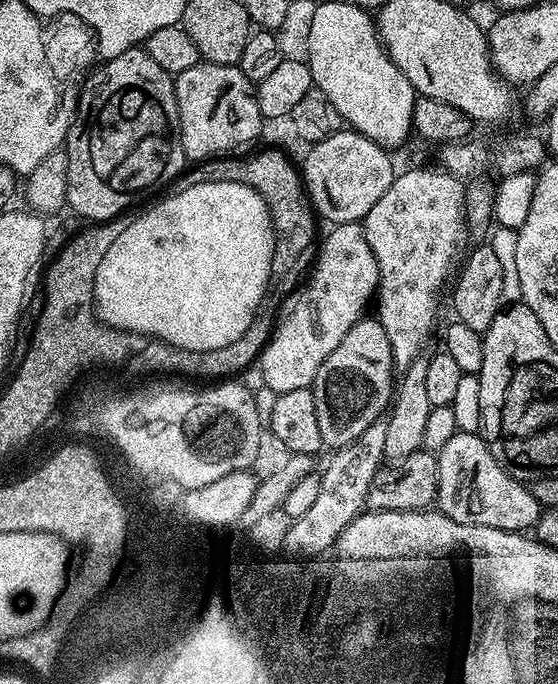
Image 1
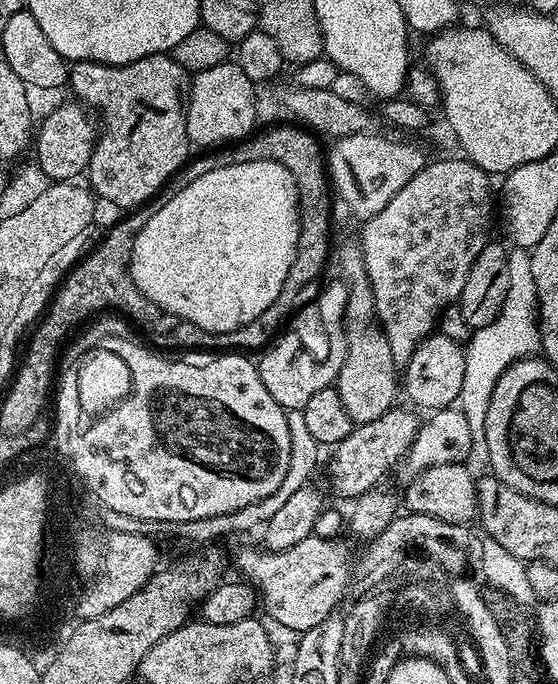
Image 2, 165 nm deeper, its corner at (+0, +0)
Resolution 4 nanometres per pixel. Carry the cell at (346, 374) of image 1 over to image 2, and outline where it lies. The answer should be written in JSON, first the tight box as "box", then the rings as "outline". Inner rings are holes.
{"box":[334,243,398,424],"outline":[[[359,243],[341,246],[340,268],[344,271],[343,283],[348,285],[348,301],[344,311],[348,349],[334,387],[338,398],[342,398],[342,406],[346,406],[346,414],[350,414],[356,424],[365,424],[386,414],[386,410],[397,403],[398,366],[394,362],[394,354],[390,354],[390,342],[386,340],[386,334],[376,318],[374,290],[368,281],[366,262]]]}

